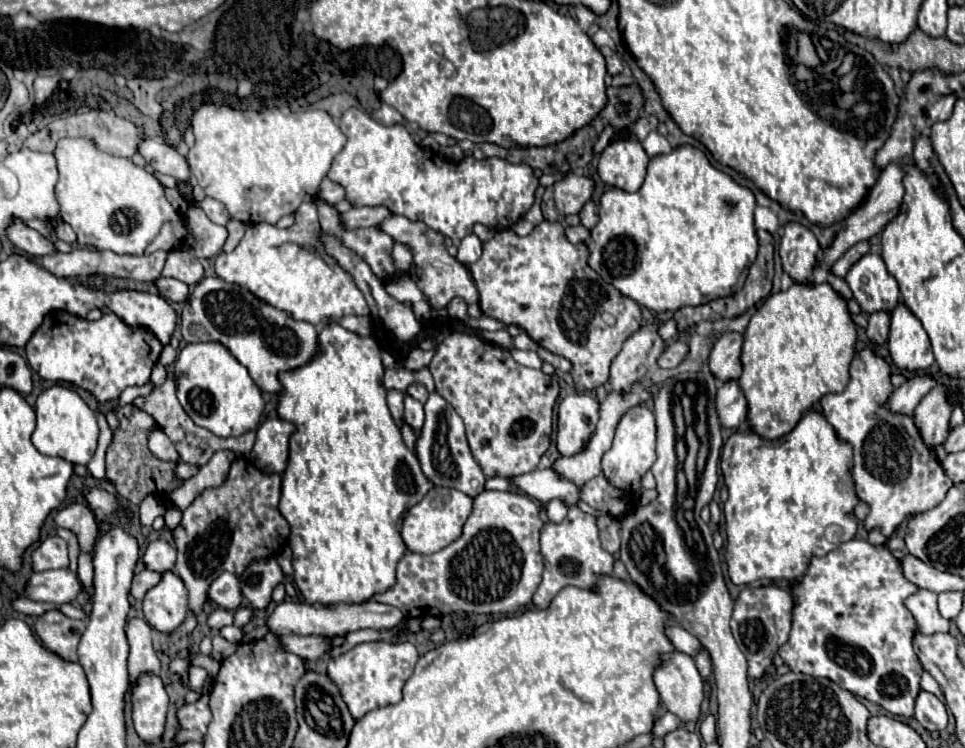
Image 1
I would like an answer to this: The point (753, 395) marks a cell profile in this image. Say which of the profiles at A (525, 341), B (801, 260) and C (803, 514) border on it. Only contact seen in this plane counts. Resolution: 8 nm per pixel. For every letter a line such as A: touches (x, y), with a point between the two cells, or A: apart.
A: apart
B: touches (803, 284)
C: touches (781, 435)

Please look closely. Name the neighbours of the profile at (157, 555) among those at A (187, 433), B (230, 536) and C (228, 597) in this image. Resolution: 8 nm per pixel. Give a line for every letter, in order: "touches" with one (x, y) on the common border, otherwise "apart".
A: apart
B: touches (176, 558)
C: apart

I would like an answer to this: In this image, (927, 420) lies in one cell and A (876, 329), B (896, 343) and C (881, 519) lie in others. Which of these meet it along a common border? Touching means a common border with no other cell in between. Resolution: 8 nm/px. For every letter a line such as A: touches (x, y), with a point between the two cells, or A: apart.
A: apart
B: apart
C: touches (919, 433)

